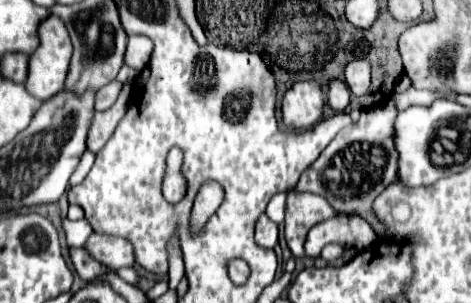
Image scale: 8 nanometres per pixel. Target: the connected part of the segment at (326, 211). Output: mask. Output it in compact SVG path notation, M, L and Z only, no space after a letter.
M288 193L285 210L285 239L295 258L305 258L304 243L308 231L316 223L334 217L354 217L354 213L338 213L324 197L314 193Z

